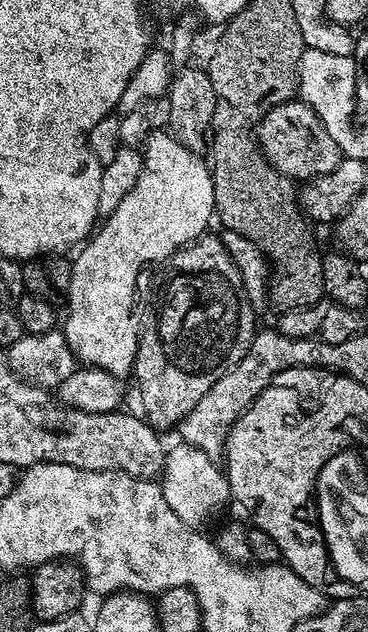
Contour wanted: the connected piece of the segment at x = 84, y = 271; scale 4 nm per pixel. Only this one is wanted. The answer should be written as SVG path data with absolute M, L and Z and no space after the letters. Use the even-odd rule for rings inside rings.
M152 132L142 146L143 170L137 183L133 183L133 191L123 196L117 211L106 214L104 221L107 222L104 225L102 222L92 232L86 244L78 250L79 254L74 254L71 262L73 283L69 283L69 295L65 302L67 322L61 325L69 347L84 366L104 369L120 379L134 370L139 334L149 309L148 302L146 305L139 294L143 272L150 265L162 266L182 245L203 236L208 232L210 225L207 224L215 217L213 179L208 162L181 144L170 132L159 132Z

